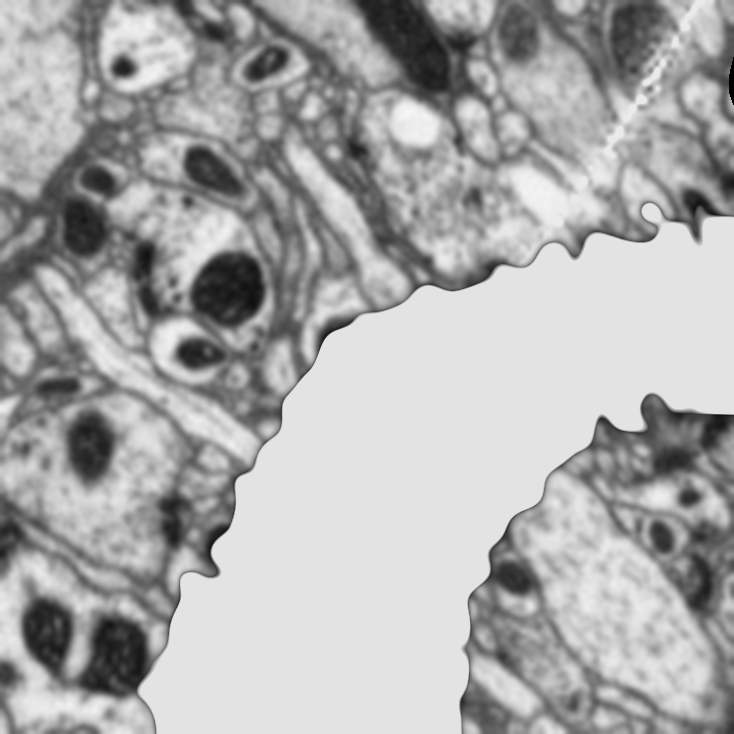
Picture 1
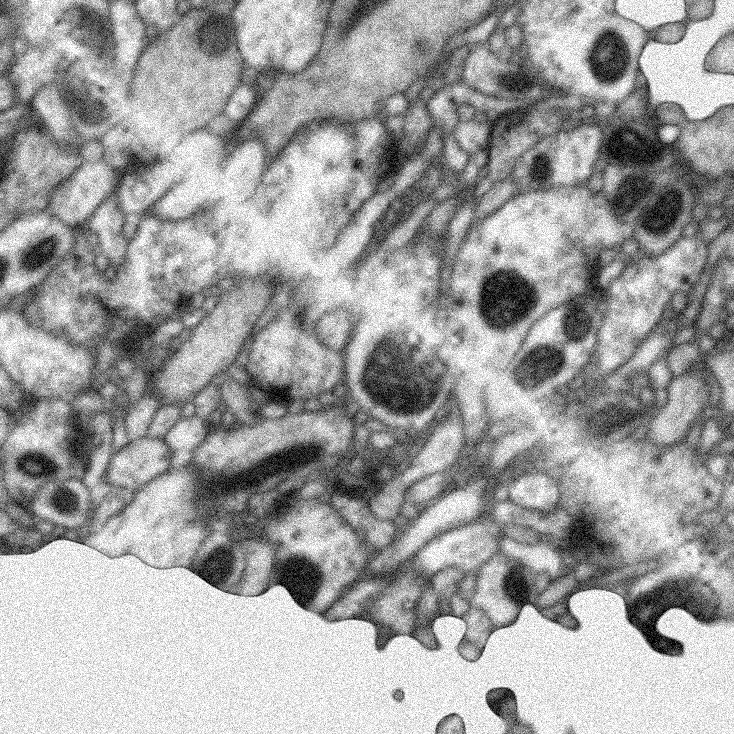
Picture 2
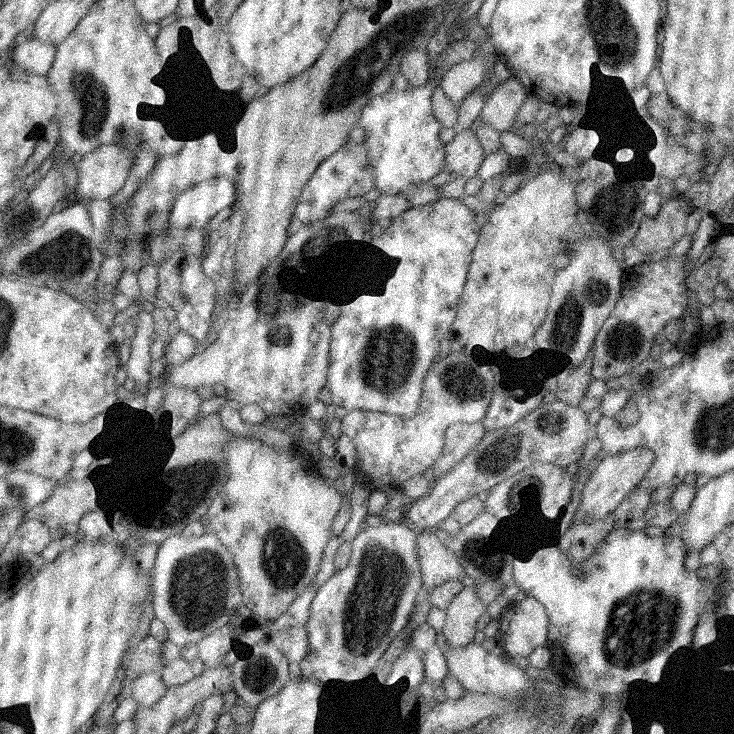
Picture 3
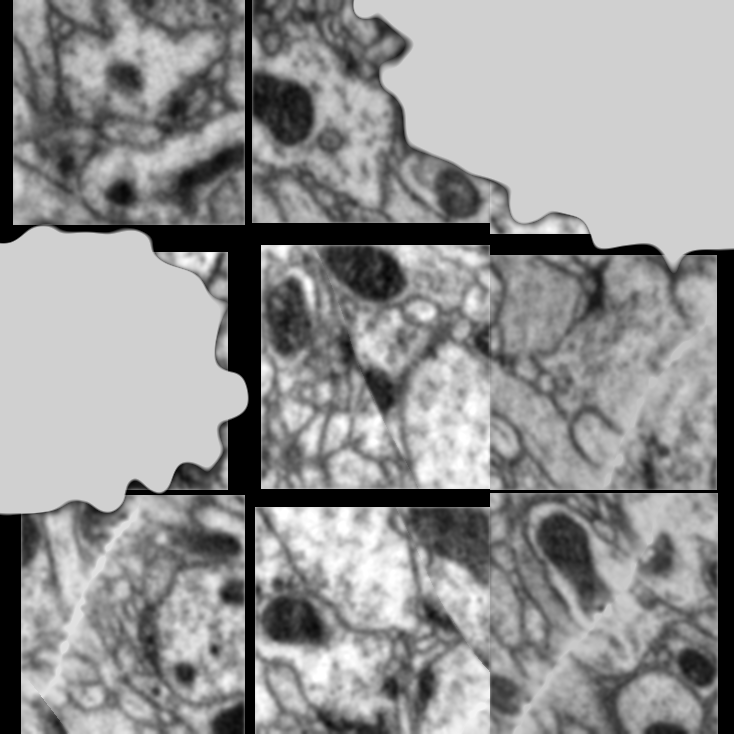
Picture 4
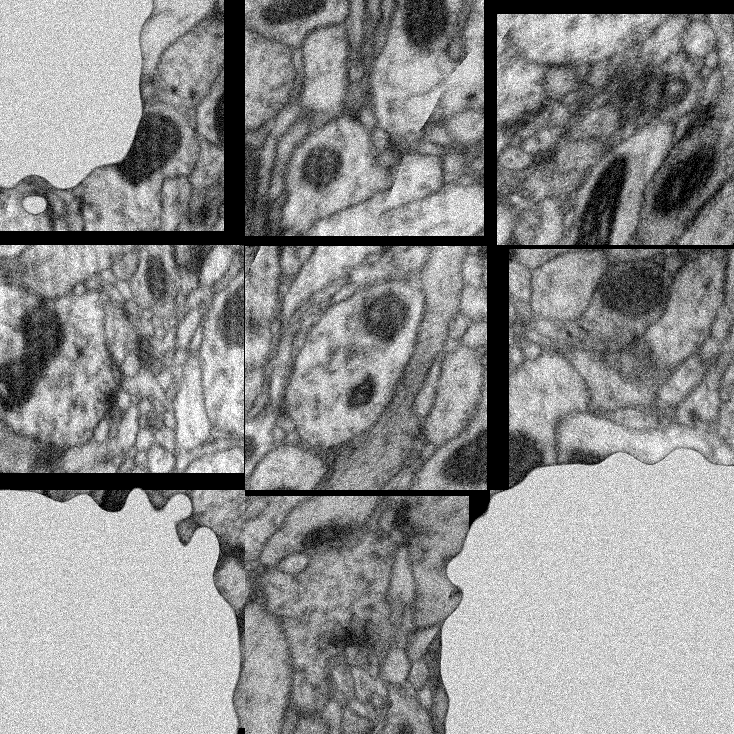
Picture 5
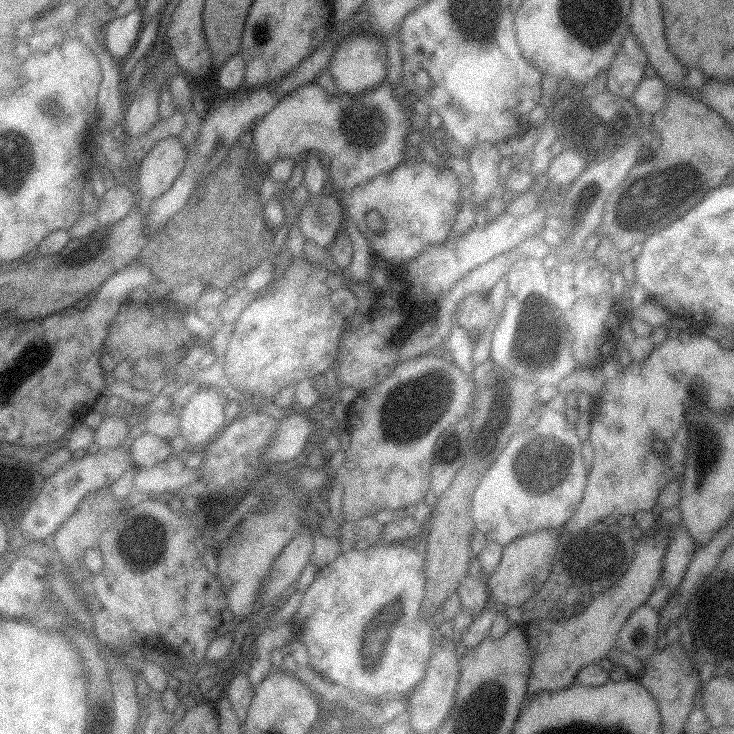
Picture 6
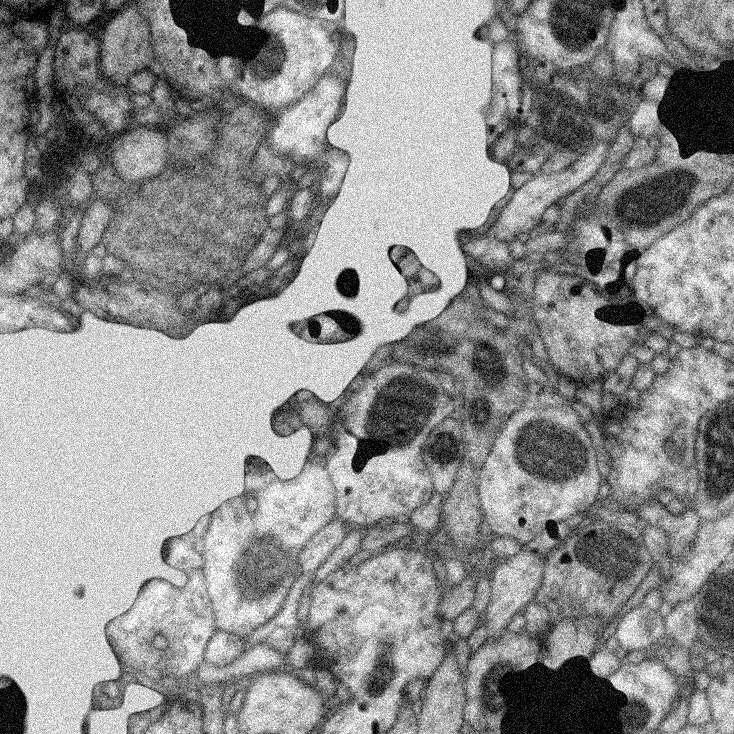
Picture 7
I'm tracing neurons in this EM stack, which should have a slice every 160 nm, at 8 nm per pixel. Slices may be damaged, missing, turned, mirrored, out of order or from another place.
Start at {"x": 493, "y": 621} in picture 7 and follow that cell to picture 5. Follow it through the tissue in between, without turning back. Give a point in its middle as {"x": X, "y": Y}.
{"x": 558, "y": 291}

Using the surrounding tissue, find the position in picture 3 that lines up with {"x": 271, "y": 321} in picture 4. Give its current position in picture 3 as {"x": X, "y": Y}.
{"x": 220, "y": 587}

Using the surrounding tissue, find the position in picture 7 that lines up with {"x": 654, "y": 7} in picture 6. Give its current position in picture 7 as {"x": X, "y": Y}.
{"x": 653, "y": 4}

